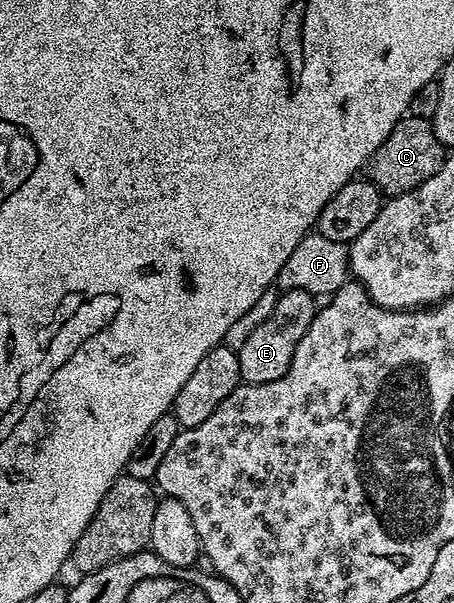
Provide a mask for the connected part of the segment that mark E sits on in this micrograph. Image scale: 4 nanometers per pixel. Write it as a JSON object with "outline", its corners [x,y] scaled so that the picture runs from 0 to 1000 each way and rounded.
{"outline":[[[634,479],[615,489],[599,521],[555,547],[522,582],[535,637],[579,637],[626,627],[634,607],[643,607],[652,574],[661,574],[661,561],[670,561],[670,554],[678,554],[678,541],[687,541],[696,516],[692,501],[696,491],[670,479]]]}

